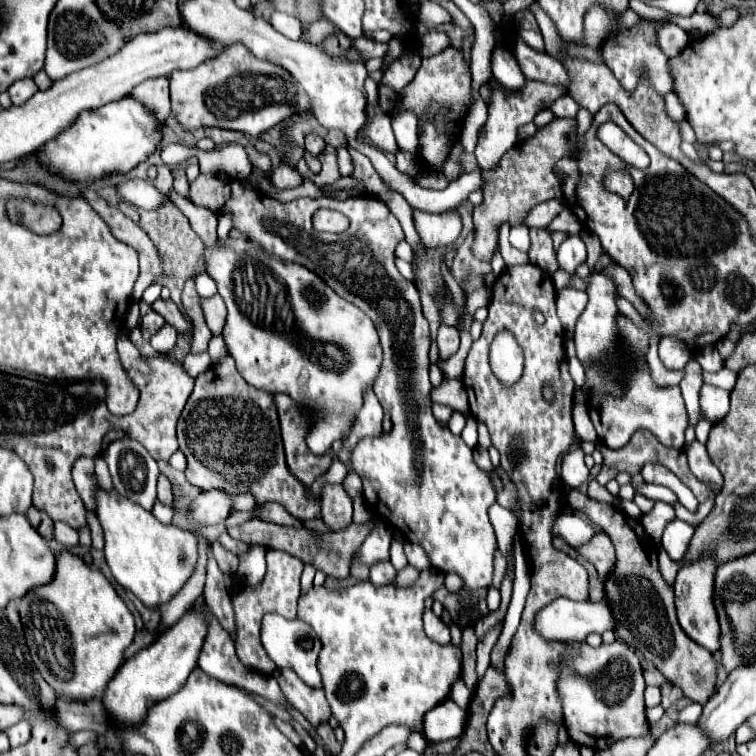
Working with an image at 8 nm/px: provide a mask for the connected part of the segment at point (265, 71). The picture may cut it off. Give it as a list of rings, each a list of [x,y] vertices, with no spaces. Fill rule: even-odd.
[[[241,43],[223,49],[217,57],[205,59],[195,69],[171,73],[169,87],[173,115],[187,131],[219,127],[257,137],[283,119],[309,111],[301,85],[279,65],[253,57]]]

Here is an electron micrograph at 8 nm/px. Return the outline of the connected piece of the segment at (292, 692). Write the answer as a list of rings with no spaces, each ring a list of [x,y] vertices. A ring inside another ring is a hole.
[[[277,669],[273,675],[277,677],[287,701],[299,713],[303,713],[313,727],[328,721],[331,713],[323,689],[307,689],[307,685],[297,677],[297,673],[289,669]]]

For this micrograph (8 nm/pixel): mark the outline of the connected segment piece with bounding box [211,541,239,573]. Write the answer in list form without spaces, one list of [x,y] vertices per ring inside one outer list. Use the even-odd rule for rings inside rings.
[[[213,541],[211,551],[213,551],[213,557],[217,559],[217,565],[219,565],[219,569],[221,569],[223,573],[237,569],[237,563],[239,563],[237,555],[231,553],[231,551],[227,551],[227,549],[223,549],[219,541]]]

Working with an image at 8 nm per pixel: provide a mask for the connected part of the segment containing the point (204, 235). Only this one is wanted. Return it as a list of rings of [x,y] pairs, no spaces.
[[[175,189],[167,193],[169,200],[188,218],[192,229],[206,246],[213,246],[217,242],[218,218],[204,207],[193,205],[189,200],[180,196]]]

